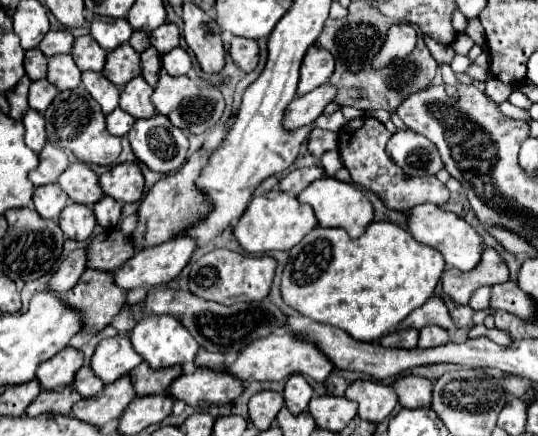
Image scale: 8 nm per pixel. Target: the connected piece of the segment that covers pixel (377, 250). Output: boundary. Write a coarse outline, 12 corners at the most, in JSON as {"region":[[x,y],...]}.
{"region":[[392,222],[316,226],[282,272],[302,316],[374,342],[434,292]]}

